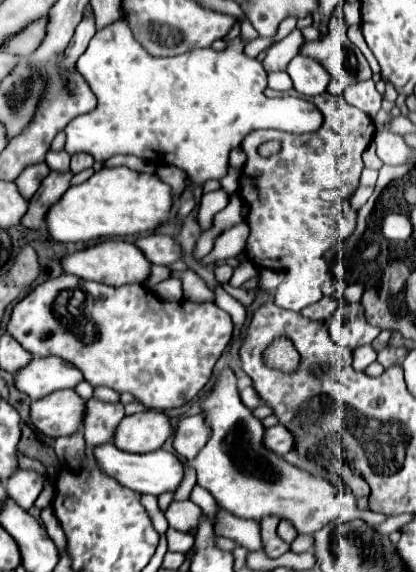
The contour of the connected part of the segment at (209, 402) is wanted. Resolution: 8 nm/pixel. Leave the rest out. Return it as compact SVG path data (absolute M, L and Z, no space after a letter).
M224 369L216 389L202 401L202 411L208 419L208 425L212 429L212 435L208 439L208 443L204 445L204 449L190 461L184 462L184 466L191 466L198 473L198 485L208 489L216 503L230 511L232 515L240 517L240 519L252 519L252 521L260 521L264 517L278 517L278 519L286 519L290 521L298 533L316 533L322 527L326 527L332 521L352 521L352 519L364 519L367 524L380 525L386 520L386 516L381 513L371 511L358 511L354 501L354 493L348 487L336 487L334 483L330 483L328 479L322 479L318 475L312 475L296 465L290 465L284 457L280 457L278 453L272 453L270 449L266 449L264 445L264 433L266 427L262 425L260 419L256 419L252 415L252 411L248 411L242 401L240 395L236 391L236 377L232 373L232 369Z

